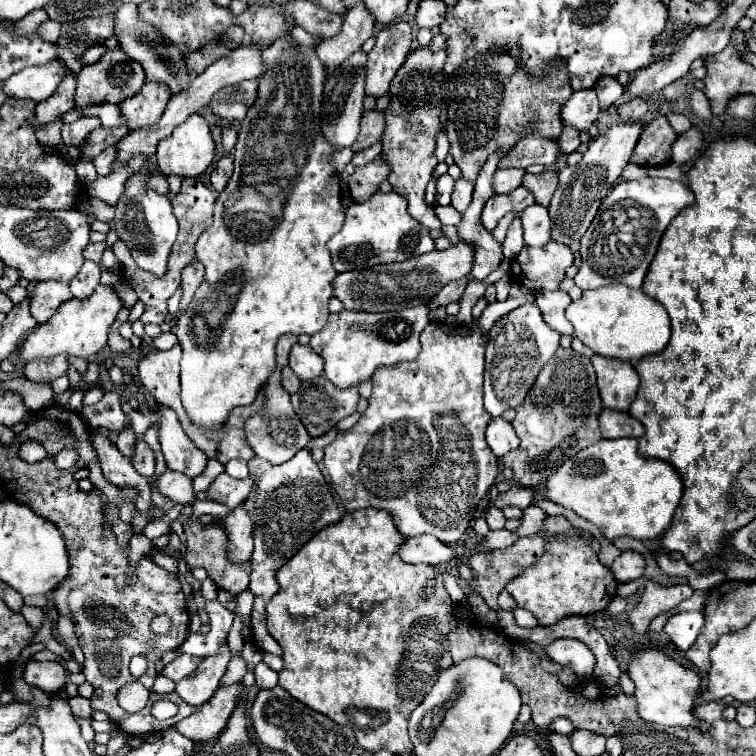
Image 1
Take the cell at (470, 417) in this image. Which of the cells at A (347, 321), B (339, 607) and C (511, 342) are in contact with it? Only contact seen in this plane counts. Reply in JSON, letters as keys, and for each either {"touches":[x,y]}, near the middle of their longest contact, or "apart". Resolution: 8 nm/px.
{"A":{"touches":[404,361]},"B":{"touches":[383,510]},"C":{"touches":[482,377]}}

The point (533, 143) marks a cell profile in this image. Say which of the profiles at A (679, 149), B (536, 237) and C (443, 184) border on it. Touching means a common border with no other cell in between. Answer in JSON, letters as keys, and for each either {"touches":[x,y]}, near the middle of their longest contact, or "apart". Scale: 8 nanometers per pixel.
{"A":"apart","B":"apart","C":"apart"}

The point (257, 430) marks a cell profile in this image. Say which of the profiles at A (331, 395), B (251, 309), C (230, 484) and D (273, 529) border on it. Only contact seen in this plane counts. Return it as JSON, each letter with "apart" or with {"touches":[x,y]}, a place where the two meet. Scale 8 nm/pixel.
{"A":{"touches":[298,417]},"B":{"touches":[269,375]},"C":"apart","D":{"touches":[280,462]}}

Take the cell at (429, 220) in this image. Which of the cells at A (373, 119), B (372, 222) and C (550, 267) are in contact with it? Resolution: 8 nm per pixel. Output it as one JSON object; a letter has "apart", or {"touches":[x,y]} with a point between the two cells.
{"A":{"touches":[384,125]},"B":{"touches":[409,212]},"C":"apart"}

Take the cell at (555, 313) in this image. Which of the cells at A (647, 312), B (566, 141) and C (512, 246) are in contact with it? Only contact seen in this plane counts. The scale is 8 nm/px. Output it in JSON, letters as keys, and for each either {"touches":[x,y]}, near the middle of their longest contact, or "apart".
{"A":{"touches":[569,320]},"B":"apart","C":"apart"}

